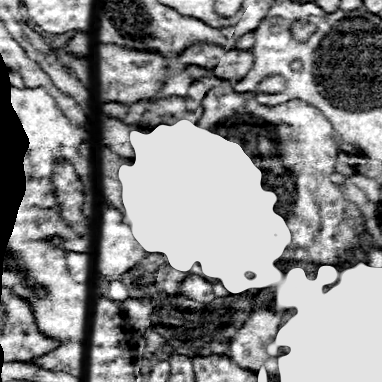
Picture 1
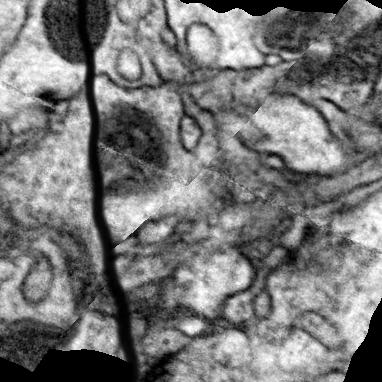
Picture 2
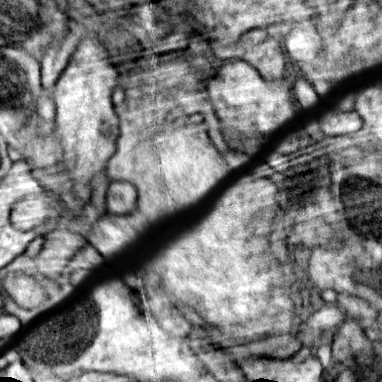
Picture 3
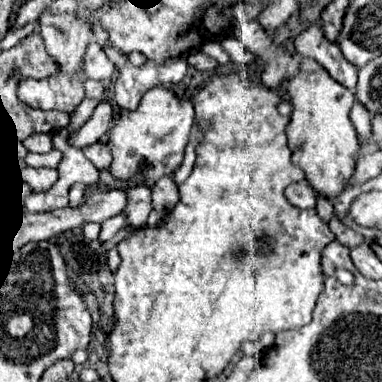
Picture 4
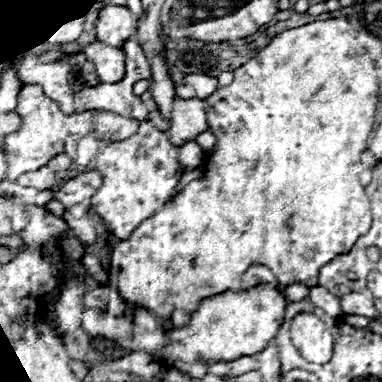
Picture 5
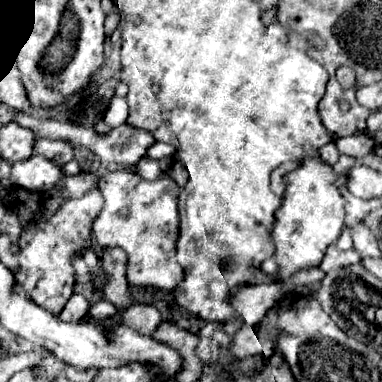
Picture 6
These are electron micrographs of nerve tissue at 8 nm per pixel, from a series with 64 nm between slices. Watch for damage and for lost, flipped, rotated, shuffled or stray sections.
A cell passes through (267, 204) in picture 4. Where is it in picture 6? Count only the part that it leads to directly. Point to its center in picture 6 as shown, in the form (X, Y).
(192, 49)

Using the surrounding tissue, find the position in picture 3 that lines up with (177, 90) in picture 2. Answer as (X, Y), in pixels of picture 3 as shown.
(88, 225)

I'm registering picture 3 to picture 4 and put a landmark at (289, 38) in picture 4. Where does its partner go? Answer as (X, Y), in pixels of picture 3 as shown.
(102, 24)

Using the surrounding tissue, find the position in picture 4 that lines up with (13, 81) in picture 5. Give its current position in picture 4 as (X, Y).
(3, 88)

